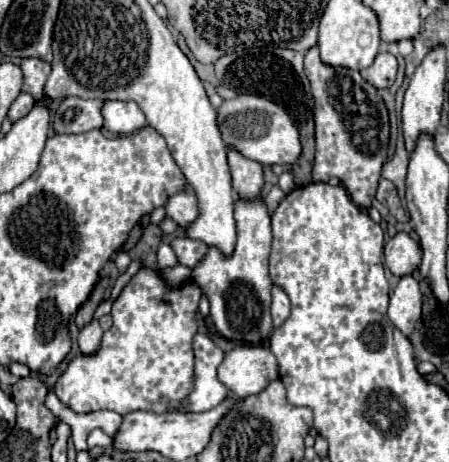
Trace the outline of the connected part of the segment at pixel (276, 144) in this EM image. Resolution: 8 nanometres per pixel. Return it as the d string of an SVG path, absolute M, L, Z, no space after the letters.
M242 94L234 100L224 100L218 108L220 132L228 146L244 152L250 160L260 164L294 164L302 152L300 134L294 120L288 116L284 108L256 94Z

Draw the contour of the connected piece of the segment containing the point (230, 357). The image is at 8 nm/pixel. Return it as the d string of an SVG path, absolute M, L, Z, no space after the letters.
M244 344L226 352L218 376L232 394L248 398L278 378L278 362L268 348Z

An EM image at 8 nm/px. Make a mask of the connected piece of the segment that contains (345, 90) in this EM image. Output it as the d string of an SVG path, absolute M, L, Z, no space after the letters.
M312 46L304 54L304 68L312 84L316 122L316 160L312 178L314 182L328 182L332 176L340 178L350 198L358 206L370 208L380 182L380 168L386 160L390 138L386 106L378 90L370 86L358 70L324 64L320 60L318 46Z

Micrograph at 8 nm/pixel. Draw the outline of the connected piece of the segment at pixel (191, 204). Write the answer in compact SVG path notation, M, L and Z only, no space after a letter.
M186 190L186 192L180 192L180 194L172 196L168 200L168 204L166 204L166 214L174 222L178 222L182 228L190 226L198 218L198 214L200 214L196 194L192 190Z

